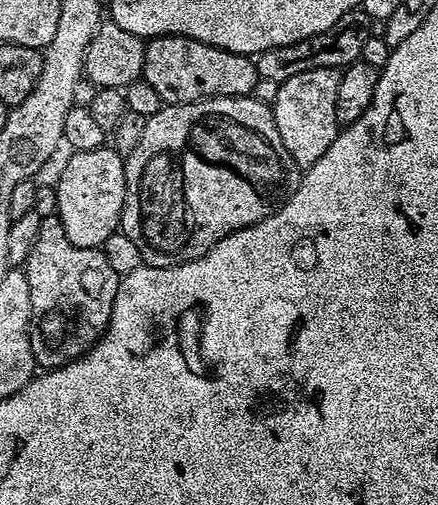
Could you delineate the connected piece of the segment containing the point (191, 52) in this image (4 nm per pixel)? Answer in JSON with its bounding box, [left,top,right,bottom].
[142,35,260,105]

